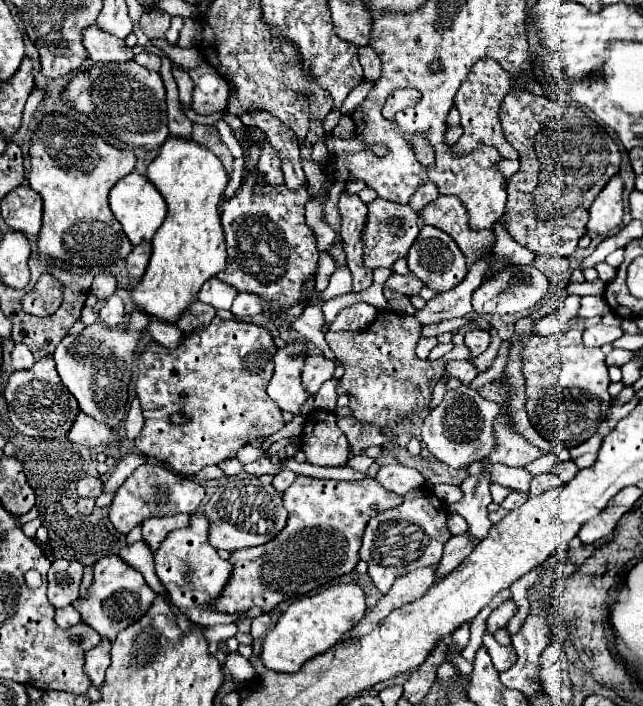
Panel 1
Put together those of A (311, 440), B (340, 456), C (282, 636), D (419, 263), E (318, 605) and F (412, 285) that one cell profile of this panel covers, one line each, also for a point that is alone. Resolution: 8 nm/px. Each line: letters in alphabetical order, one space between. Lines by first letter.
A B
C E
D
F

